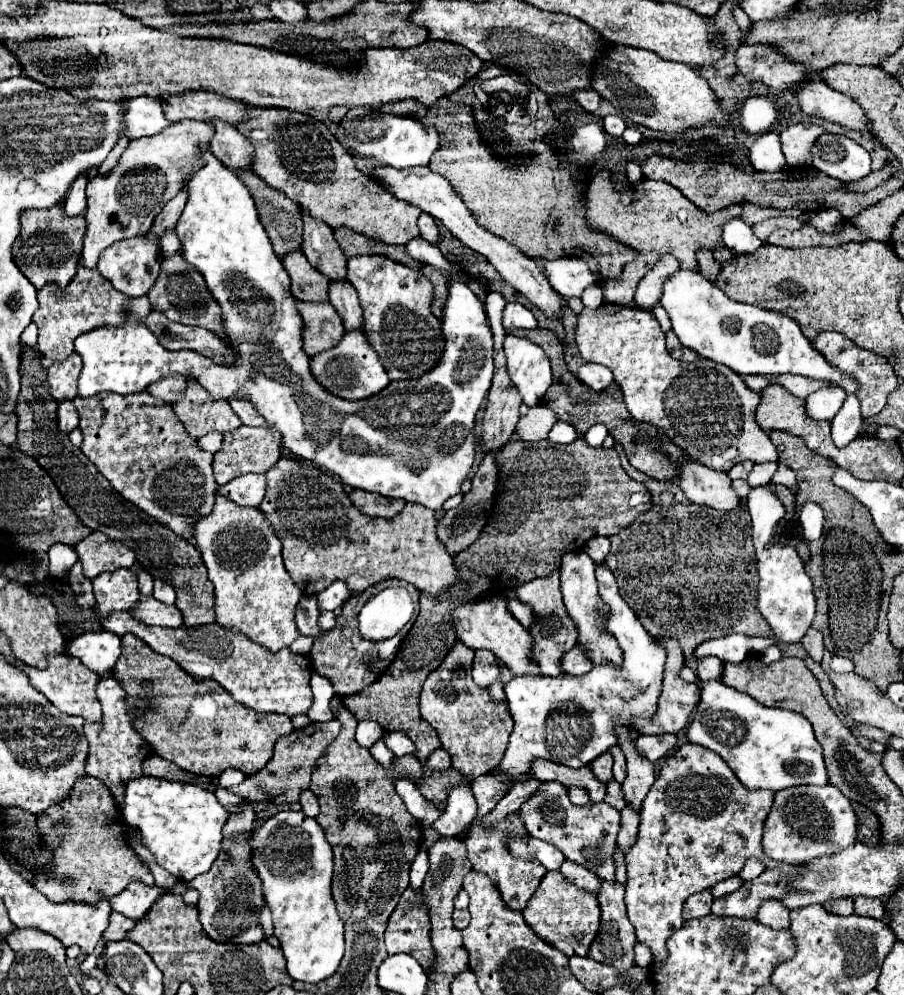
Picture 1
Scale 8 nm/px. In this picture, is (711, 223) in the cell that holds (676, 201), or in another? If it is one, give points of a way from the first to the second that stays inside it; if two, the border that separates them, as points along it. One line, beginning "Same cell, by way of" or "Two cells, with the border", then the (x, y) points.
Same cell, by way of (691, 210)

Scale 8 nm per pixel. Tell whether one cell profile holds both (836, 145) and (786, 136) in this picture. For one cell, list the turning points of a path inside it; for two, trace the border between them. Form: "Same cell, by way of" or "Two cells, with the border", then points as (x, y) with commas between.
Two cells, with the border (810, 164), (810, 152), (813, 143), (816, 142), (816, 140), (825, 131)

